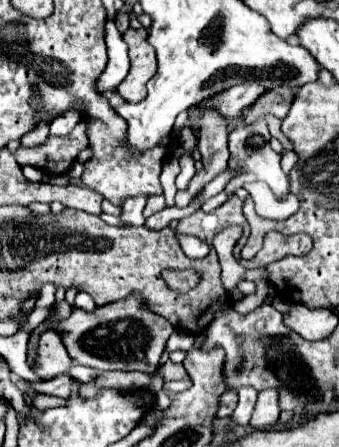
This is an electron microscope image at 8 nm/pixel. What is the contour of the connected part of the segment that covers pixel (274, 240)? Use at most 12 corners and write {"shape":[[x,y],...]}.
{"shape":[[245,233],[237,245],[237,259],[245,269],[267,267],[287,255],[307,255],[311,237],[305,233],[265,235],[255,259],[241,259]]}

